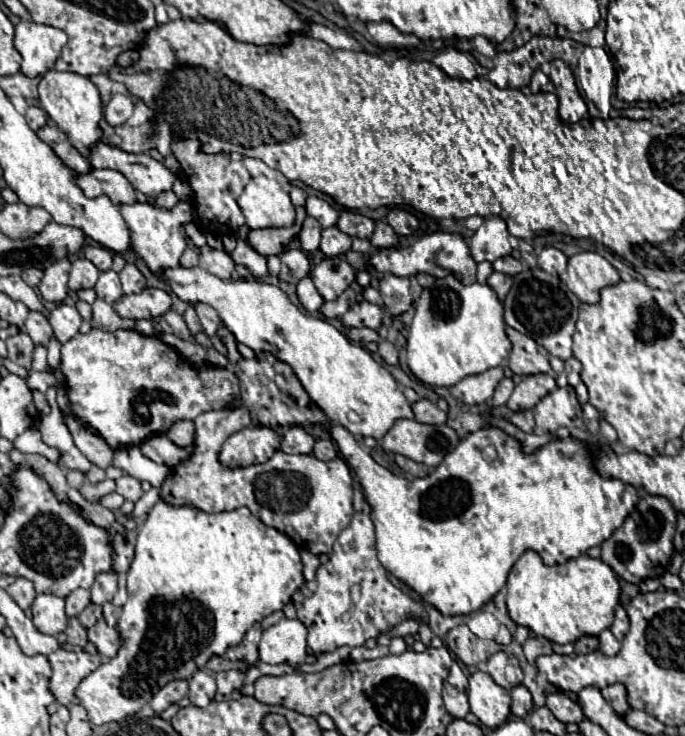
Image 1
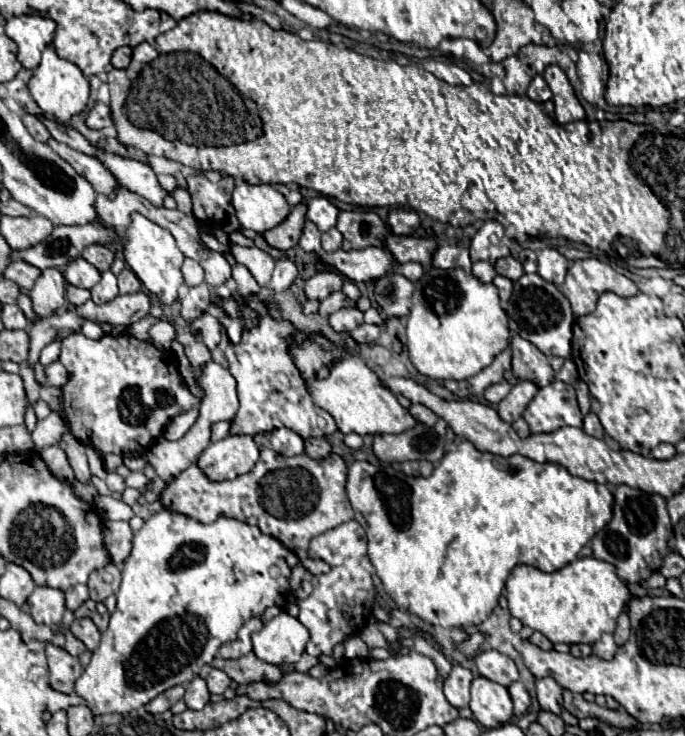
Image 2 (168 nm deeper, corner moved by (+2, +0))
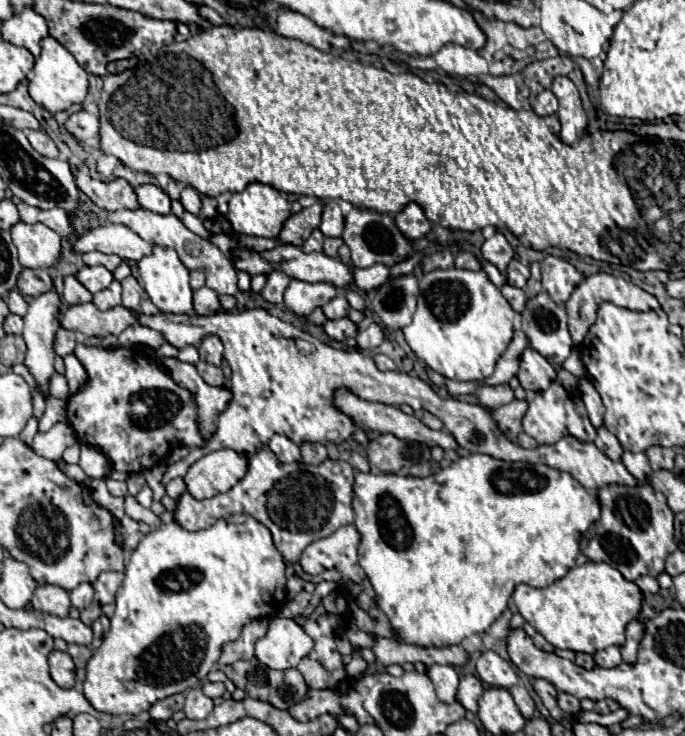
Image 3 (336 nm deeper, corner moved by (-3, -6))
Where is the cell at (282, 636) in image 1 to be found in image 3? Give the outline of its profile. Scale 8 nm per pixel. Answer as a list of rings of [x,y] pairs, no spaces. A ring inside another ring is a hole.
[[[270,617],[268,633],[256,641],[256,657],[270,669],[290,669],[312,651],[312,637],[286,617]]]

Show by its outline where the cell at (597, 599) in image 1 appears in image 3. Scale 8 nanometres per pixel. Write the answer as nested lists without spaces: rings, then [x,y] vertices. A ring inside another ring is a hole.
[[[584,563],[548,587],[536,589],[518,585],[512,595],[520,615],[558,649],[596,653],[610,645],[624,645],[626,625],[640,615],[642,591],[636,583],[626,581],[622,573],[608,563]]]

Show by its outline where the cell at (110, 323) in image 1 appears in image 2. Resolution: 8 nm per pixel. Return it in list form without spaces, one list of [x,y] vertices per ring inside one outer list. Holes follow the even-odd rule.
[[[71,309],[64,314],[53,314],[45,319],[39,319],[35,323],[31,323],[29,329],[29,339],[31,339],[31,349],[29,349],[29,359],[27,363],[33,367],[39,361],[39,355],[43,351],[45,345],[49,345],[51,341],[65,337],[67,333],[79,331],[83,327],[85,319]]]

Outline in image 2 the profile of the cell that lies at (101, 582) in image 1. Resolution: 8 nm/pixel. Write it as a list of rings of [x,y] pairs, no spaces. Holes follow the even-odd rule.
[[[109,563],[103,569],[97,569],[89,577],[89,593],[93,601],[105,601],[109,595],[117,593],[121,585],[121,571]]]

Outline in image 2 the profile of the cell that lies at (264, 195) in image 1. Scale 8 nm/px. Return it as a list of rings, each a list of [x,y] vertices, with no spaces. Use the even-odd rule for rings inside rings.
[[[237,181],[231,199],[241,227],[265,233],[277,227],[291,213],[285,197],[273,189],[269,183],[251,185],[247,181]]]

